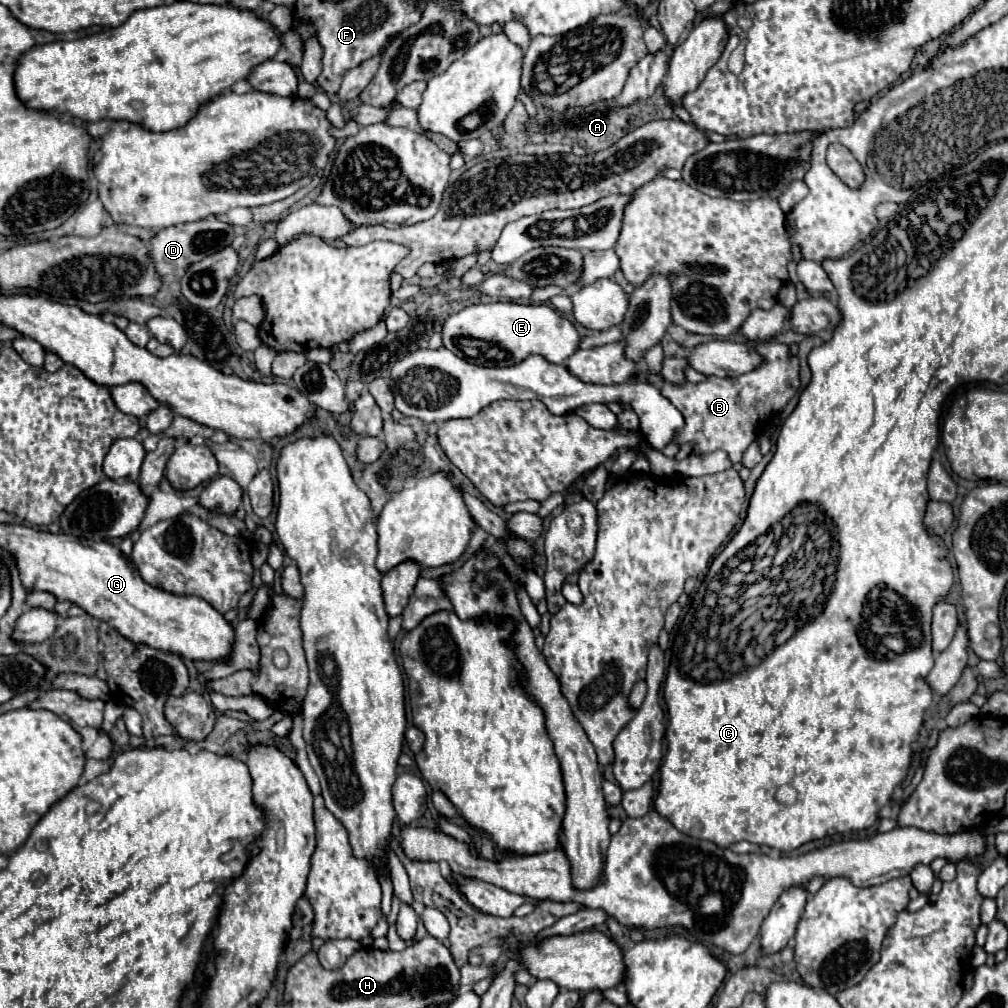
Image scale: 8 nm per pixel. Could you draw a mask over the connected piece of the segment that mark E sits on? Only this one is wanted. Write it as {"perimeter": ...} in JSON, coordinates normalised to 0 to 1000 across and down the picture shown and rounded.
{"perimeter":[[[489,300],[471,302],[443,315],[439,321],[439,341],[451,353],[473,363],[509,363],[525,351],[537,351],[545,359],[561,361],[574,345],[572,325],[543,302]]]}

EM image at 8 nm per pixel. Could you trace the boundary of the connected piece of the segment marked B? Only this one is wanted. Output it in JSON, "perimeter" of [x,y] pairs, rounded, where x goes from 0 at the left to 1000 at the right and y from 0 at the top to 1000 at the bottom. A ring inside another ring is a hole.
{"perimeter":[[[759,339],[747,343],[757,353],[757,363],[733,375],[709,375],[703,373],[701,379],[678,383],[658,381],[656,391],[664,395],[668,403],[672,403],[680,413],[680,425],[670,433],[670,440],[680,440],[684,437],[689,438],[688,448],[707,448],[719,446],[725,458],[735,458],[741,442],[751,435],[751,427],[757,419],[765,417],[791,389],[793,385],[793,359],[789,353],[783,353],[783,345],[779,341]],[[741,425],[747,429],[741,431]],[[739,427],[739,431],[735,431]]]}

